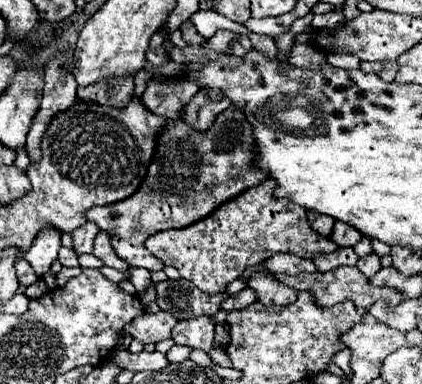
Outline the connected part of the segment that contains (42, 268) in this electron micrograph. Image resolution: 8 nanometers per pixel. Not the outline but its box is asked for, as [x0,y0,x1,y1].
[22,228,60,278]

